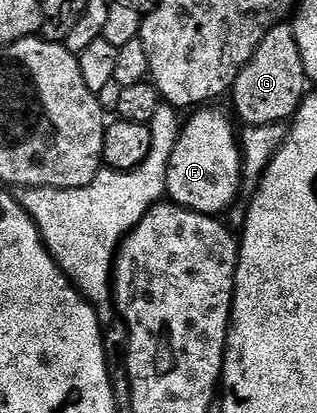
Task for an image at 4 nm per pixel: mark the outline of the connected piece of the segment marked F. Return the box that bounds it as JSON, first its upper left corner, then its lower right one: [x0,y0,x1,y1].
[164,106,244,217]

